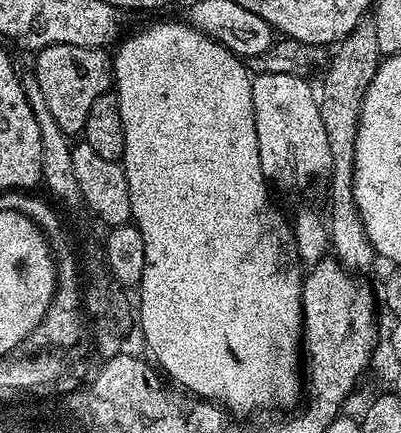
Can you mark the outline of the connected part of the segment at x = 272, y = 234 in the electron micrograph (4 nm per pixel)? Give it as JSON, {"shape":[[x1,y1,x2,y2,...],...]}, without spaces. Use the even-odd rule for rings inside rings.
{"shape":[[167,20,164,24,155,24,144,32,135,32,127,41,124,39,116,52,113,52,113,91,119,98,119,109,121,110,121,126,125,130,125,150,123,151,122,165,125,170,125,178,129,182,129,202,131,203,131,220,143,236,143,276,137,285,139,291,139,328,143,331,143,340,147,343,149,351,155,355,154,363,160,369,164,368,177,383,191,392,196,392,196,397,207,402,214,402,222,406,228,413,231,412,255,412,258,408,267,408,271,403,283,404,286,400,295,400,301,396,301,337,303,335,303,278,299,251,295,248,295,234,292,225,271,205,271,196,267,193,269,182,263,176,261,170,261,154,257,150,257,126,255,125,255,111,253,110,253,94,251,93,252,73,247,73,247,68,242,59,234,52,228,50,224,44,218,44,210,40,205,34,201,34,186,22,174,24]]}

